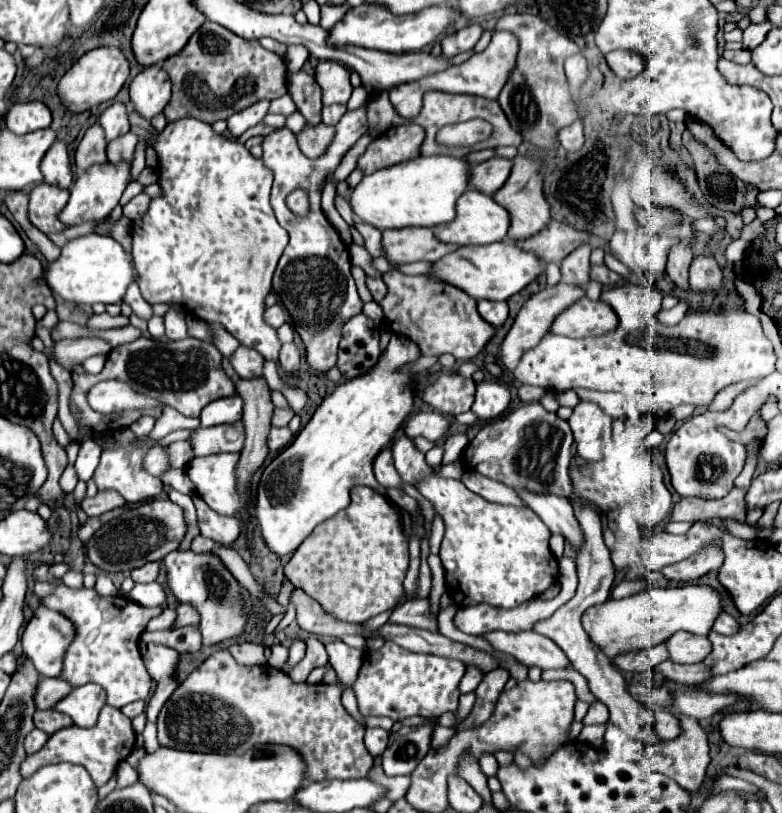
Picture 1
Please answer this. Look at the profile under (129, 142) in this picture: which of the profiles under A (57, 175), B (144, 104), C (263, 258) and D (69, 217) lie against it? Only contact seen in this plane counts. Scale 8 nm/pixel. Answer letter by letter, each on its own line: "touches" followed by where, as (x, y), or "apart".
A: apart
B: apart
C: touches (135, 134)
D: touches (118, 164)

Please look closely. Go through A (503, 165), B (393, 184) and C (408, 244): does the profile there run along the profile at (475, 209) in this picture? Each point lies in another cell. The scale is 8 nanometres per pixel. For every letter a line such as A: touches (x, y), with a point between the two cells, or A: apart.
A: touches (481, 191)
B: touches (455, 211)
C: touches (442, 240)

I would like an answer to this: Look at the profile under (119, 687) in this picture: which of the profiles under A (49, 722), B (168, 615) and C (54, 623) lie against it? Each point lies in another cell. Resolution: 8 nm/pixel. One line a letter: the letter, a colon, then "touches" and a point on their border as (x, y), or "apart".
A: apart
B: touches (151, 619)
C: touches (70, 638)

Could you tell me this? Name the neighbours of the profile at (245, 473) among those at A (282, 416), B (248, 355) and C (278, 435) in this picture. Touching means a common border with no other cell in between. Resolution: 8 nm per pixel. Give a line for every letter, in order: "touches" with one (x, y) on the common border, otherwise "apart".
A: touches (271, 417)
B: touches (250, 378)
C: touches (266, 439)

